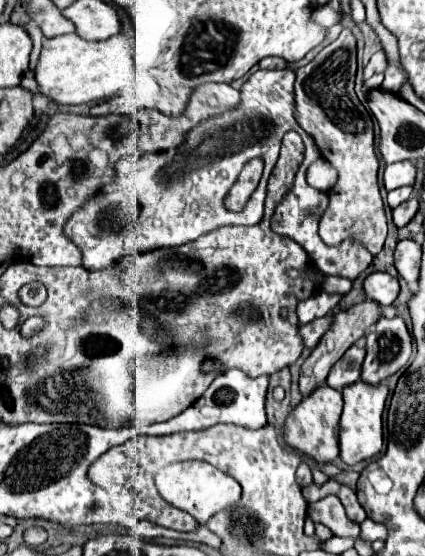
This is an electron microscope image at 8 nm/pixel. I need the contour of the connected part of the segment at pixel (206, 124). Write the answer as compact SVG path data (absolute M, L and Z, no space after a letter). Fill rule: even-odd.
M258 70L254 72L242 86L242 102L234 108L234 110L228 110L226 114L220 114L216 118L208 118L204 122L200 122L196 128L192 128L188 134L186 134L186 142L178 148L170 148L170 150L164 150L164 152L156 152L156 154L136 154L136 156L126 156L118 162L116 166L116 180L112 186L104 186L96 198L92 198L88 202L88 206L84 206L80 212L76 212L64 226L64 234L68 234L70 240L74 240L74 244L82 250L82 266L88 268L88 270L100 270L100 268L108 268L114 264L114 260L118 256L124 256L126 254L126 238L130 232L136 230L136 218L140 216L140 206L144 206L148 202L148 196L140 194L140 190L148 190L150 188L158 188L158 206L160 206L160 246L182 246L186 242L192 242L220 226L232 226L232 224L258 224L264 216L264 200L266 200L266 186L268 186L268 176L278 160L278 150L280 150L280 144L282 144L282 136L290 130L296 130L302 138L304 138L304 146L306 146L306 158L304 162L300 164L300 170L306 172L308 166L312 162L316 162L320 158L320 150L314 142L312 136L308 136L300 124L296 122L296 100L294 100L294 72L292 70ZM214 142L224 142L226 146L224 148L218 148L214 150ZM234 156L240 156L240 158L266 158L264 162L264 174L262 174L262 180L258 184L258 188L252 192L252 196L248 198L244 210L240 212L230 212L226 206L224 206L224 200L228 196L228 190L224 188L212 188L212 192L200 192L202 184L206 186L206 176L210 174L218 174L224 170L226 174L226 162L230 164L230 160L222 160L224 162L224 168L212 168L212 170L206 170L200 166L200 158L234 158Z

